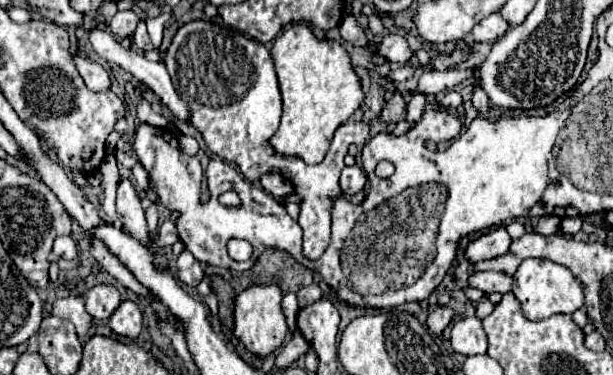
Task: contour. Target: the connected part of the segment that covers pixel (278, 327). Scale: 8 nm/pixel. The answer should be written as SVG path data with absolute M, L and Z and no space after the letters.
M253 285L245 289L241 295L235 299L235 331L233 335L245 345L247 351L251 351L257 357L267 357L275 349L281 347L285 333L287 333L287 323L281 311L281 289L277 285Z

